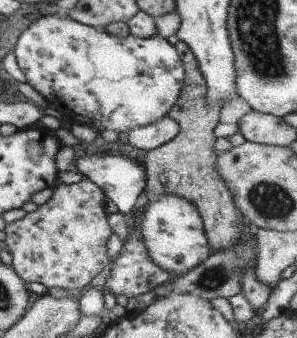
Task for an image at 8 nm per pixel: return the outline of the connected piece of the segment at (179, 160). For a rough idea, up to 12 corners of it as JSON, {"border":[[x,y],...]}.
{"border":[[183,41],[174,139],[148,150],[147,200],[192,204],[209,251],[249,242],[213,170],[219,106]]}

